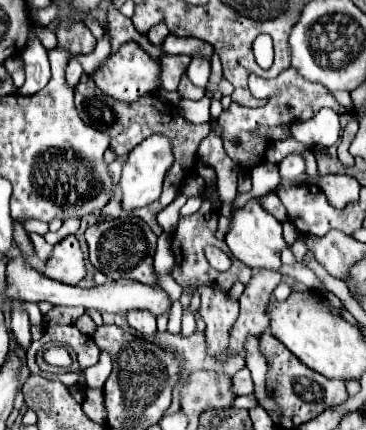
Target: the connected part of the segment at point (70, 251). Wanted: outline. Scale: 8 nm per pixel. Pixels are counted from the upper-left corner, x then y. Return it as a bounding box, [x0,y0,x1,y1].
[43,236,85,284]

